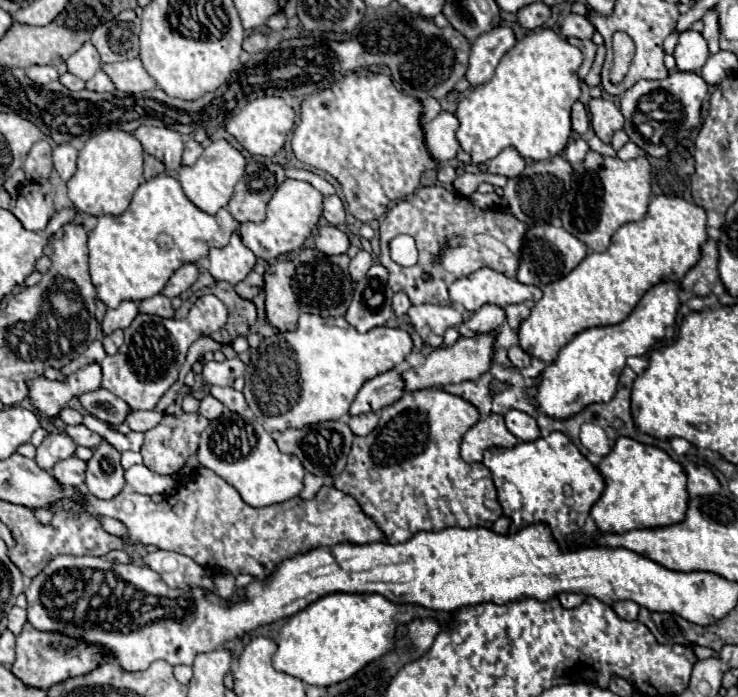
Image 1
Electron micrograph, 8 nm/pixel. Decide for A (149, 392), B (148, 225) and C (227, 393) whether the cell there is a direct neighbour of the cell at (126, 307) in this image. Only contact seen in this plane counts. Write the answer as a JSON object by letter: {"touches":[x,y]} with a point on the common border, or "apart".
{"A":{"touches":[131,322]},"B":{"touches":[121,301]},"C":"apart"}

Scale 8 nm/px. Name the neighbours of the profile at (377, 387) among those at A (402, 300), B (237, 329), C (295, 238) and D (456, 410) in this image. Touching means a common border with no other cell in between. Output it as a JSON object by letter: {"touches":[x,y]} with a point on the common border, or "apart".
{"A":"apart","B":"apart","C":"apart","D":{"touches":[392,402]}}

